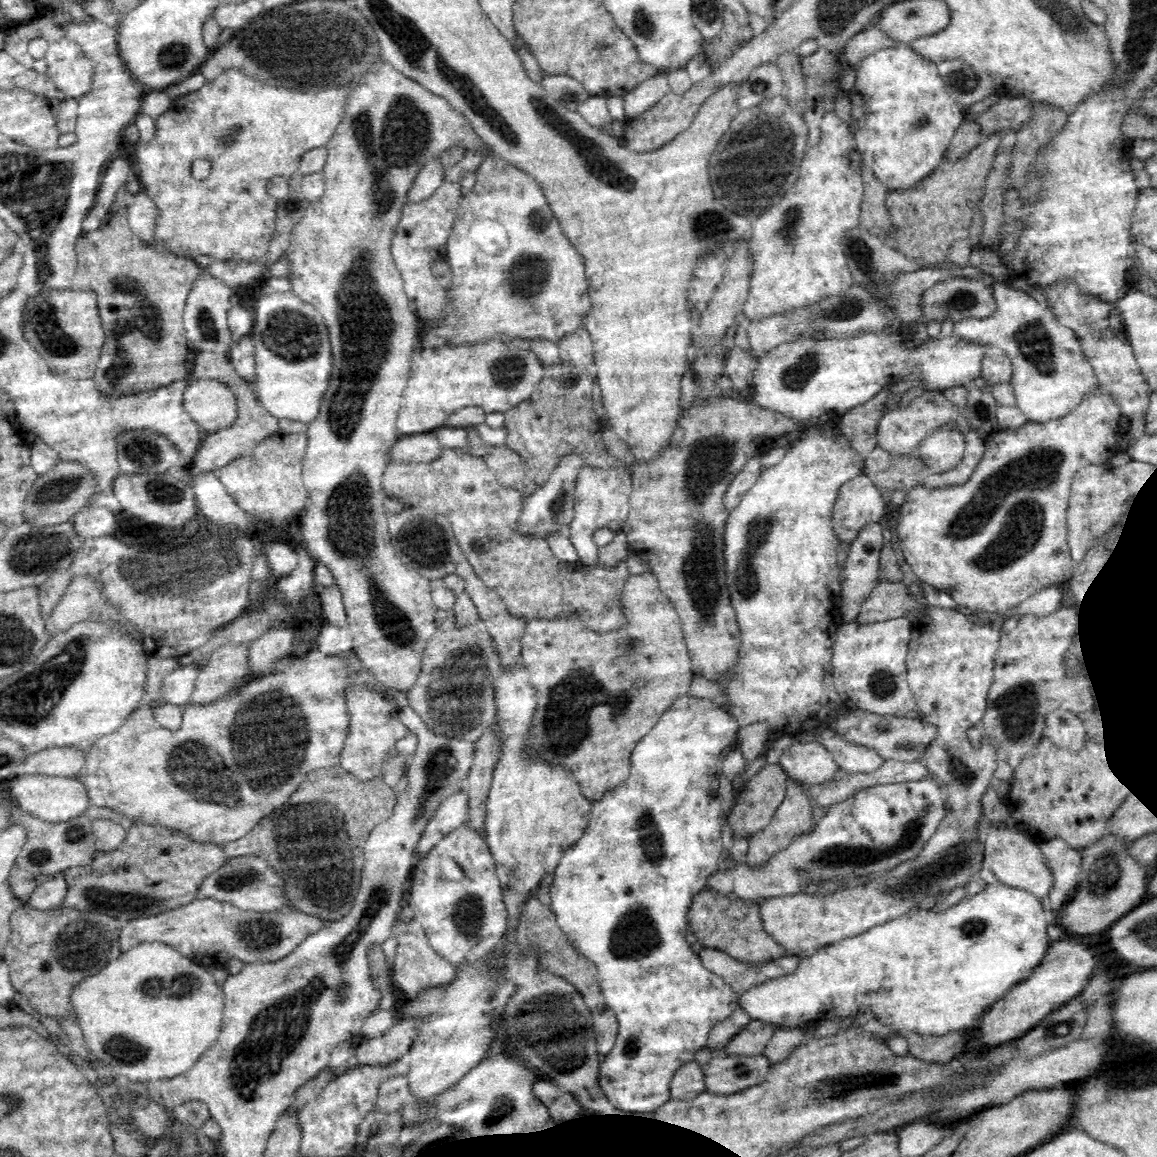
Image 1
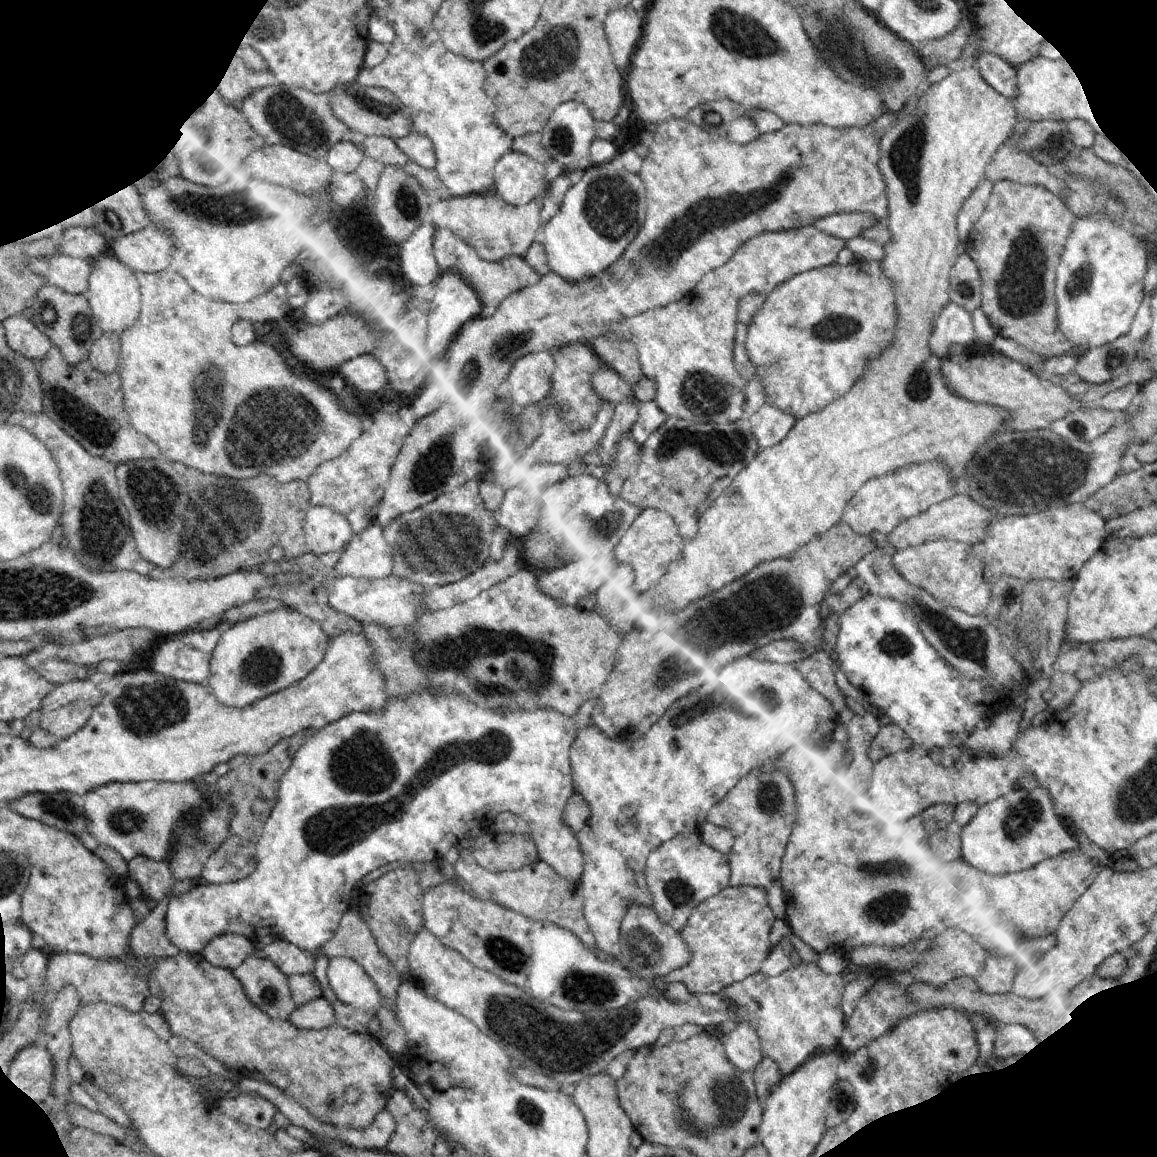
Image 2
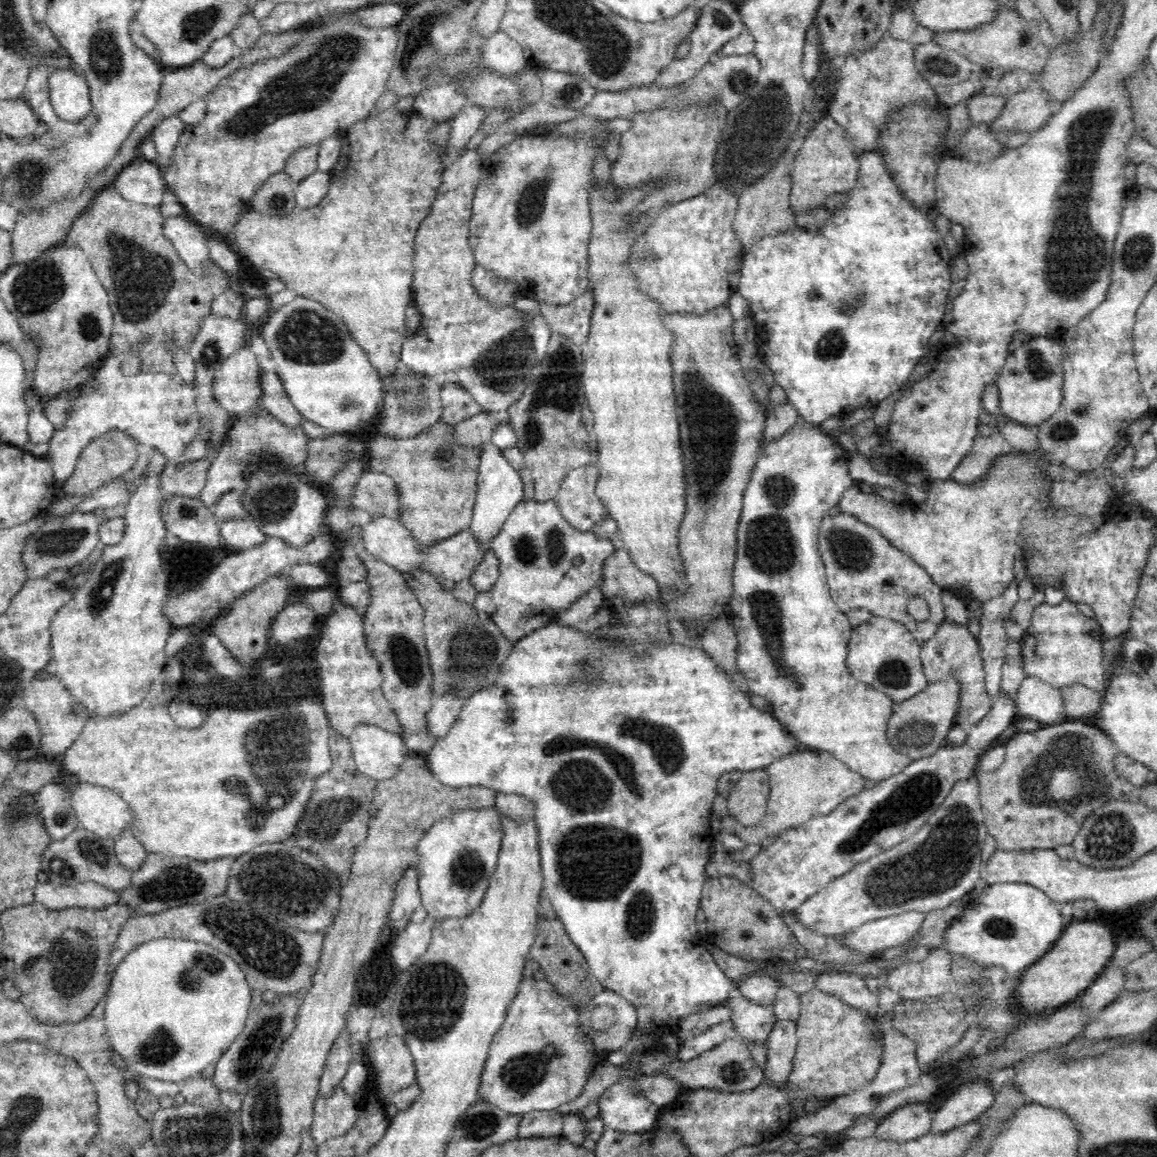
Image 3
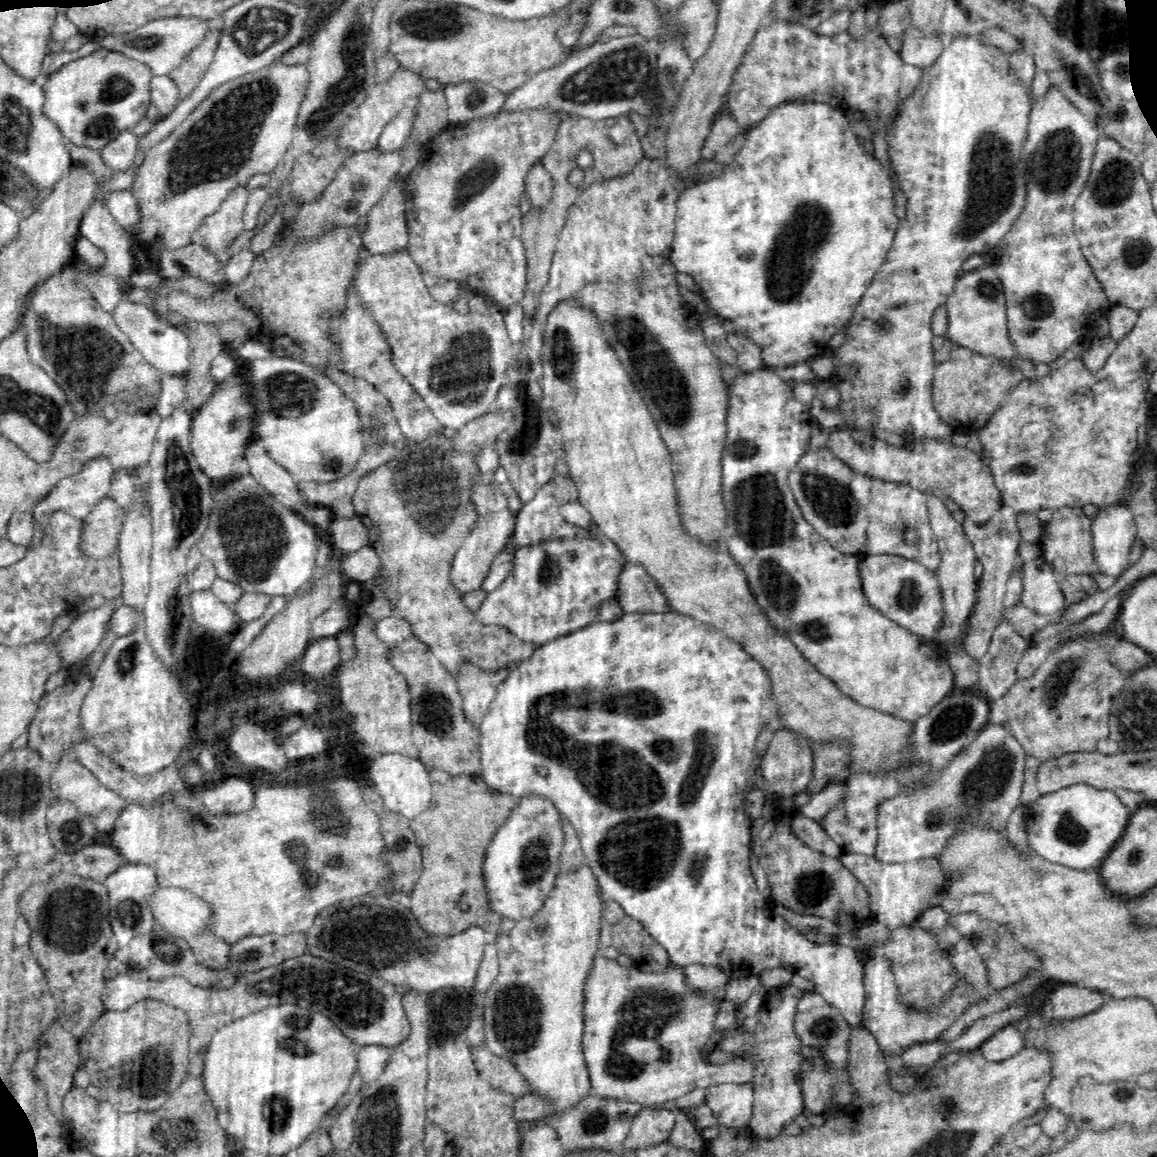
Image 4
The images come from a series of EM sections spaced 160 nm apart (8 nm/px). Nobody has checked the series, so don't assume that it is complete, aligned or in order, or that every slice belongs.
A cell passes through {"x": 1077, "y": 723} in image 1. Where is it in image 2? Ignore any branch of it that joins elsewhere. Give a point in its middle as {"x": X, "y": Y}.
{"x": 741, "y": 1045}

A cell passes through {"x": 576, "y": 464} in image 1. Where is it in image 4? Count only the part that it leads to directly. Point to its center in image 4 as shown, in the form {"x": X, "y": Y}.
{"x": 555, "y": 588}

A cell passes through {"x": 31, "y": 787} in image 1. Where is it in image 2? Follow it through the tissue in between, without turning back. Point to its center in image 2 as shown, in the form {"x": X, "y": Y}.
{"x": 115, "y": 298}

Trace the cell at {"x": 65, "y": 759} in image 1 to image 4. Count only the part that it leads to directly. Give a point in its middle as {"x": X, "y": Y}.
{"x": 72, "y": 781}

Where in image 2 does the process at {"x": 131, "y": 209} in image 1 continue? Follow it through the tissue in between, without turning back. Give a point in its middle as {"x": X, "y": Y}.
{"x": 623, "y": 27}

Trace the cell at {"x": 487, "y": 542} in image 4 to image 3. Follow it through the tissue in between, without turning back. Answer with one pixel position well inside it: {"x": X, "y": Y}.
{"x": 452, "y": 560}

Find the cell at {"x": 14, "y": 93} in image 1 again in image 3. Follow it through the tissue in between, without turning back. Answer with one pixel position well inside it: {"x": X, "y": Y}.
{"x": 13, "y": 117}

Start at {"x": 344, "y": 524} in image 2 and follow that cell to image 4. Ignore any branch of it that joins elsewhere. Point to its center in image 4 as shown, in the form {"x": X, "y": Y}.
{"x": 404, "y": 783}

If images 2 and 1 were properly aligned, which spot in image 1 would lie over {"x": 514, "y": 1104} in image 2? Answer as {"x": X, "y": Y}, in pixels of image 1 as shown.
{"x": 966, "y": 934}

